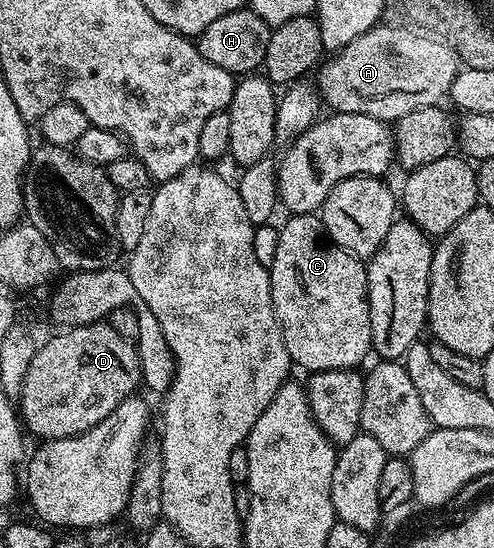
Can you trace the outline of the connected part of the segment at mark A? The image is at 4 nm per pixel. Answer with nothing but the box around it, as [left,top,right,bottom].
[317,24,454,124]

